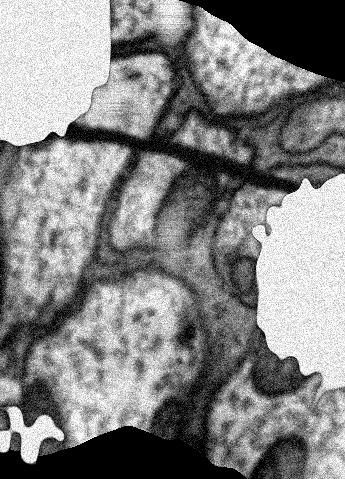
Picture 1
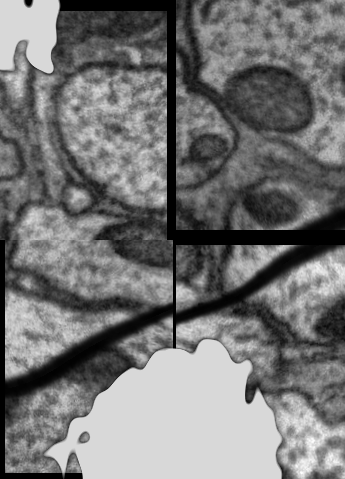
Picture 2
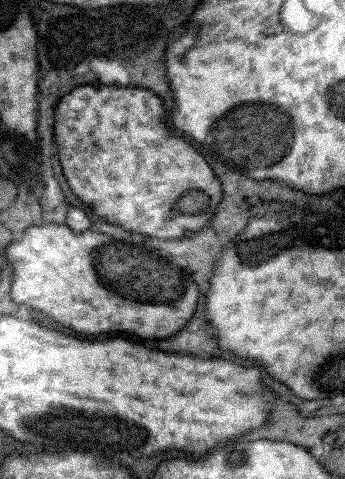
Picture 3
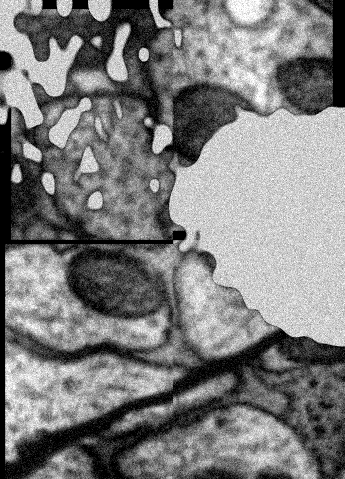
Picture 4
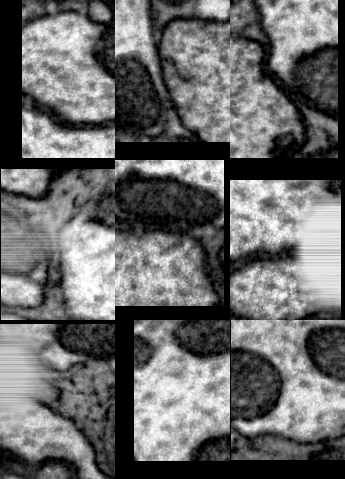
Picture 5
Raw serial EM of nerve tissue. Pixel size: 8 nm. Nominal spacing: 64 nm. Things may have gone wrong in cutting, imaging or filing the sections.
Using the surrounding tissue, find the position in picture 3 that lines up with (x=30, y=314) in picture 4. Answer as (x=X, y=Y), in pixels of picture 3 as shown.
(x=44, y=294)

